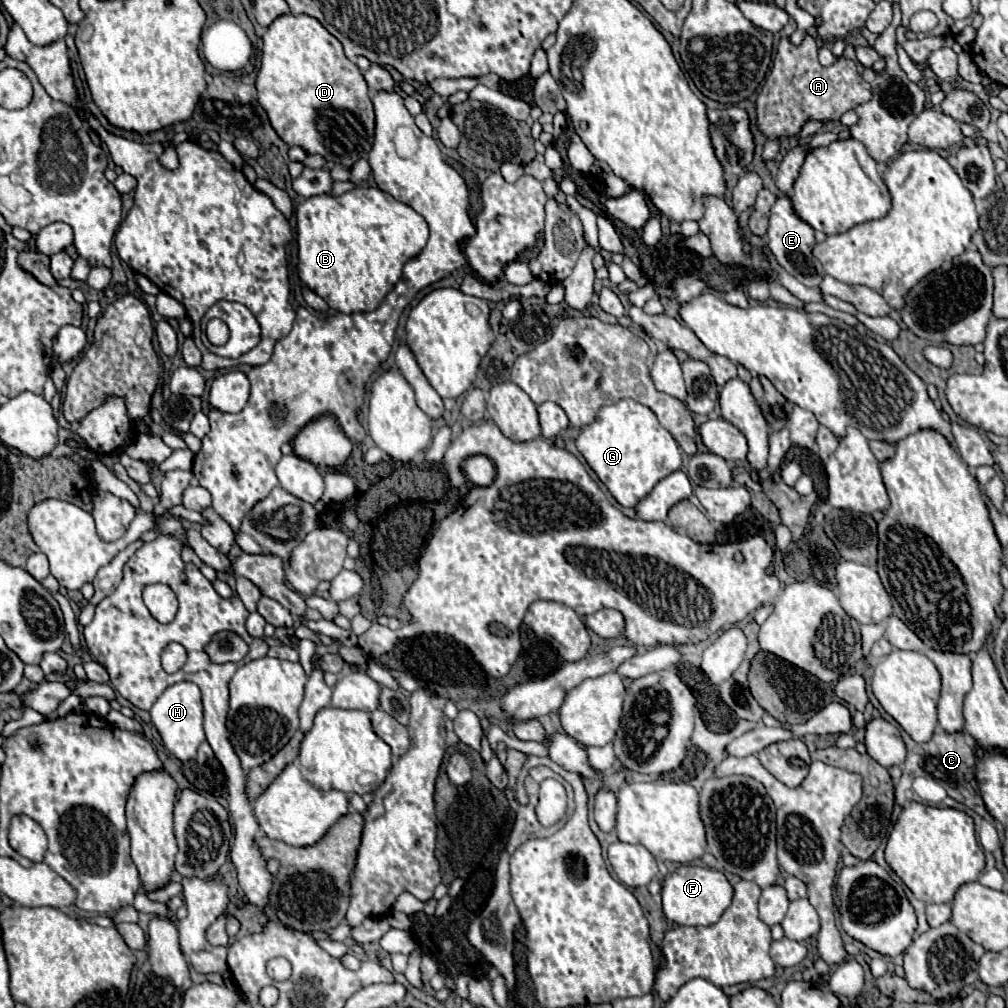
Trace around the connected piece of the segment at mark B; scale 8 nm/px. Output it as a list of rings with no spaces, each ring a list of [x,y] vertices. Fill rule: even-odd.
[[[361,186],[345,194],[323,194],[313,196],[297,204],[297,248],[299,248],[299,278],[321,296],[329,308],[353,314],[353,312],[371,312],[375,310],[383,298],[387,296],[387,288],[395,286],[401,278],[403,264],[421,254],[427,244],[429,228],[421,214],[417,214],[411,206],[395,200],[391,194]]]

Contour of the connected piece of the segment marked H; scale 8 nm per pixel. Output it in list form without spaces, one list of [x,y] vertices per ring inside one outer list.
[[[177,682],[169,686],[153,704],[149,710],[151,722],[155,724],[157,732],[161,734],[165,748],[179,758],[181,762],[193,760],[197,756],[199,744],[205,740],[203,734],[203,706],[201,706],[201,692],[199,686],[193,682]]]

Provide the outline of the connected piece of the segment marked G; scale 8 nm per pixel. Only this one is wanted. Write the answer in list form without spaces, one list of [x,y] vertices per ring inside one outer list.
[[[631,398],[603,406],[595,420],[581,428],[575,442],[577,450],[609,488],[613,498],[627,508],[633,508],[659,480],[681,468],[681,450],[677,440],[659,424],[651,408]]]

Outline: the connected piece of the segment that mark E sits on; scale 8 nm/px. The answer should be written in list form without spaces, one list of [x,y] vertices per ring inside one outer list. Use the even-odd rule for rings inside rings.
[[[787,196],[777,198],[777,202],[771,208],[771,216],[769,216],[769,230],[767,230],[767,248],[775,254],[777,262],[791,274],[795,276],[801,284],[809,286],[809,288],[819,288],[819,284],[825,278],[823,272],[823,264],[819,264],[819,260],[815,260],[813,256],[813,248],[815,248],[815,232],[809,224],[805,224],[793,210],[791,202]]]

